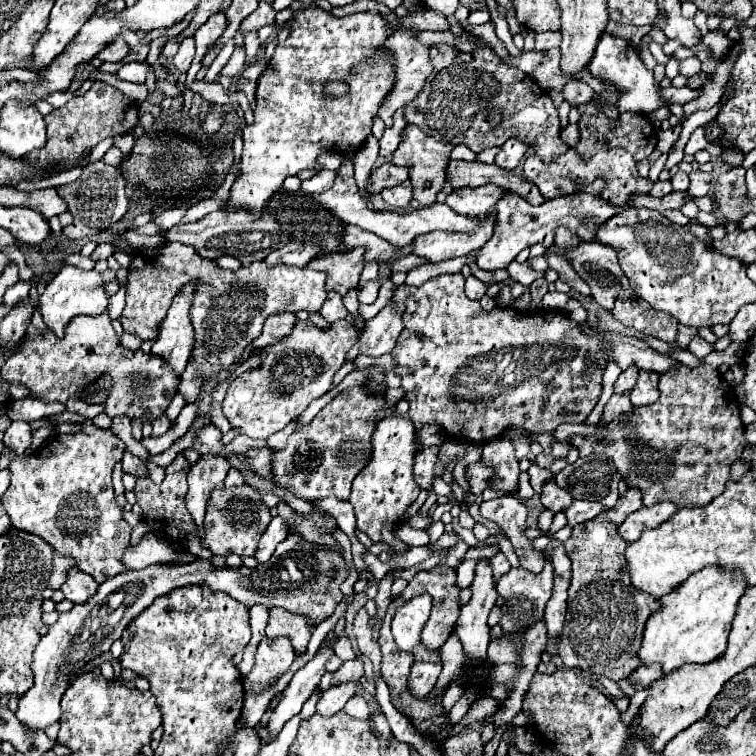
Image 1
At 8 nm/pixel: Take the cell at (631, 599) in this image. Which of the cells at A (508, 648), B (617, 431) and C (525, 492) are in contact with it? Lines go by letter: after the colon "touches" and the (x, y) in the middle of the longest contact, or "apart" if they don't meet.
A: apart
B: touches (640, 493)
C: apart

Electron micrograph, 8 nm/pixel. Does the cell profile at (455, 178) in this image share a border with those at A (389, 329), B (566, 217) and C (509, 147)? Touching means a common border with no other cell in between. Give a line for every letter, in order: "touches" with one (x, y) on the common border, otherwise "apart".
A: apart
B: touches (526, 198)
C: touches (502, 167)

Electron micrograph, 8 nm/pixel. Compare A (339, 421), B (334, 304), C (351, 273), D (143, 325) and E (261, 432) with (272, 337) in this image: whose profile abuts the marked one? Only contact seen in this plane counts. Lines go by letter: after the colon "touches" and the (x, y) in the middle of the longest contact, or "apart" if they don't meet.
A: apart
B: apart
C: apart
D: touches (269, 317)
E: touches (284, 338)

